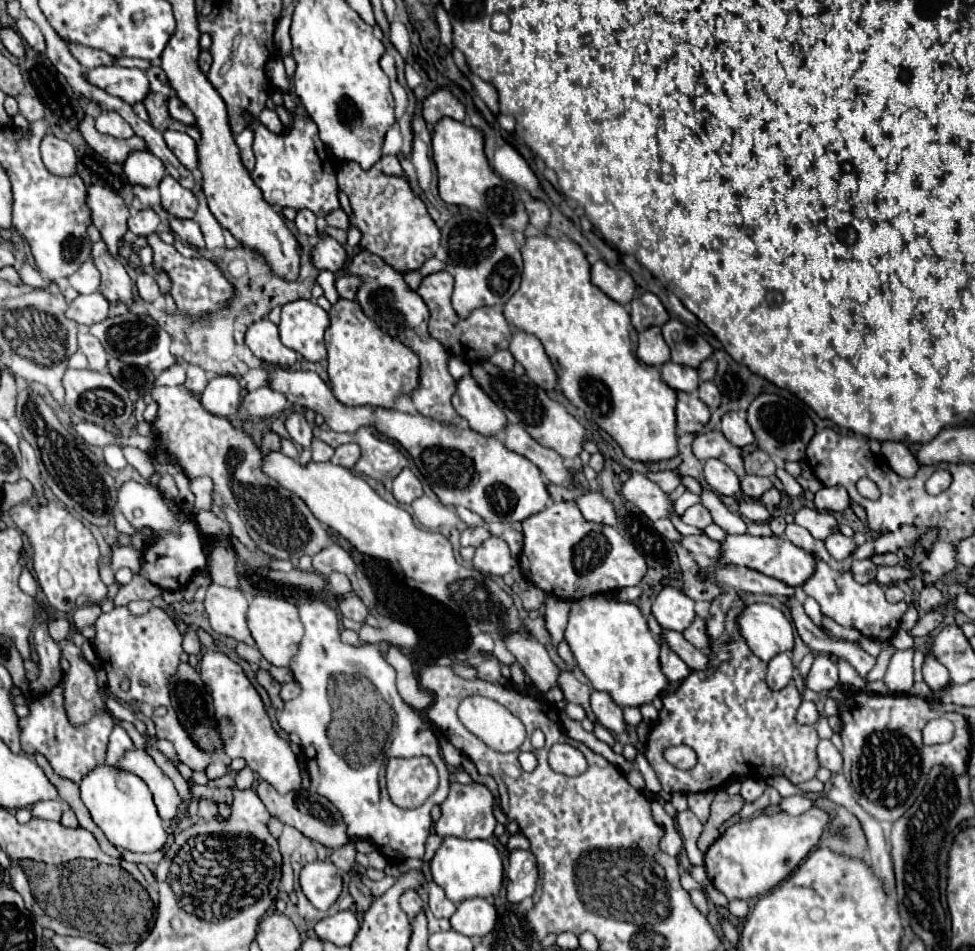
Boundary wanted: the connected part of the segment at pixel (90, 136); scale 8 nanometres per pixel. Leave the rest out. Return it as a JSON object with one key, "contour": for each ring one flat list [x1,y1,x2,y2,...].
{"contour":[[88,115,80,123,80,133,86,139,86,143,110,163,124,163,130,153,148,149,146,141,142,137,136,137,136,135,130,139,116,139,112,135,98,133,94,127,94,119]]}

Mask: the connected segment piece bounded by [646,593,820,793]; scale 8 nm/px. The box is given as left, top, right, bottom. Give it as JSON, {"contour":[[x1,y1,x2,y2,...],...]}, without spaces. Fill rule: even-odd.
{"contour":[[724,593,712,601,706,619,712,651,710,669,692,671,674,693,662,699,664,709,648,737,646,759,666,793,720,789,732,777,786,777,792,785,800,785,814,779,820,769,816,757,820,739,816,729,796,723,802,695,792,684,778,692,766,685,766,663,750,651,738,631,742,609,744,603,734,593],[676,745,688,745,696,751,696,765,692,769,682,771,664,759,664,749]]}

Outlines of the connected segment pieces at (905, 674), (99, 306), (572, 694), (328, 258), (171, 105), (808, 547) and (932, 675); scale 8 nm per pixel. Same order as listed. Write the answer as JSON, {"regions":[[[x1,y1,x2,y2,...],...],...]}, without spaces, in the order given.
{"regions":[[[896,649,888,661,888,669,884,675,886,695,906,695,914,685,912,671,912,649]],[[102,293,78,295,70,303,66,315,68,315,68,319,74,319,76,323,94,325,94,323,100,323,108,317,108,301]],[[562,671,560,673,560,689,562,689,562,693,564,693,564,701,574,701,574,703,578,703,584,711,586,711,586,717,592,721,592,723,596,723,596,717,594,717,594,713,592,713,592,709,590,709,590,693,592,693,592,689,588,687,588,685,584,685,584,683,580,683,572,673,568,673,568,671]],[[320,235,322,239,314,245,314,251,312,251,312,261,318,269,328,269,332,273,344,269,346,261,348,261,348,253,344,251,344,247,334,241,332,237,328,235]],[[176,95,170,97,170,101,168,101,168,111,170,111,170,115,172,115,176,121,182,121,182,123,186,123,186,125,194,125,194,123,196,123,196,117,192,115,192,111,190,111,186,105,182,105]],[[790,523,790,525,786,527,786,533,784,533,784,535,786,535,788,541,792,541,796,547,802,547,804,551,812,553,816,559,822,559,822,561,828,561,828,559,830,559,824,543,818,541,818,539,814,539,804,527,800,527,800,525,796,525,796,523]],[[932,655,926,657,926,661,922,665,922,675,932,691,940,691,940,687,946,687,950,683,948,669,944,665,940,665]]]}

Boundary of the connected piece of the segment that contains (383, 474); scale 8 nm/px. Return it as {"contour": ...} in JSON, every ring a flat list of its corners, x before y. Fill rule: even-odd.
{"contour":[[314,427,314,437,322,439,330,447,338,447,342,443,356,443,362,451,362,457,356,463,354,471,374,477,378,481,394,479,408,465,408,459,392,443,378,439,368,427,360,427,354,433,334,433]]}

